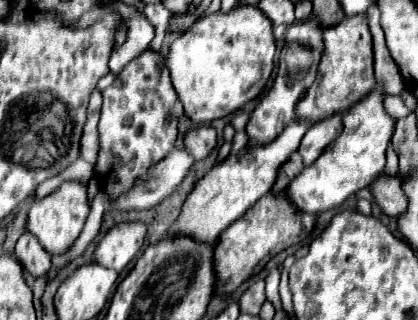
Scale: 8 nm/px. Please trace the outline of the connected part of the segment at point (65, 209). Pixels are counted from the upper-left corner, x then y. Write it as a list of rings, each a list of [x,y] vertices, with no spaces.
[[[64,182],[58,192],[42,200],[36,200],[32,204],[26,218],[26,232],[36,236],[36,240],[40,240],[40,246],[46,248],[50,256],[58,256],[70,250],[70,246],[74,244],[74,240],[84,228],[88,212],[90,212],[90,206],[86,200],[86,188],[78,182]]]

